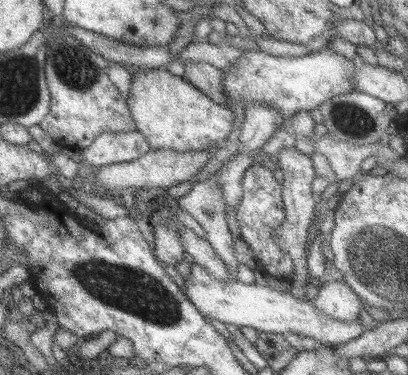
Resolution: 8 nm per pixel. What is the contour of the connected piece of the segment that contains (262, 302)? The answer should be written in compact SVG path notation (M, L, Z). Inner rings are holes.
M197 264L190 265L190 274L183 280L184 298L208 321L218 320L224 325L247 327L257 333L296 334L304 338L312 338L317 346L330 347L344 344L358 338L365 331L362 325L343 323L324 316L314 310L311 300L292 298L284 289L274 290L268 286L242 284L236 280L220 281L208 276Z

